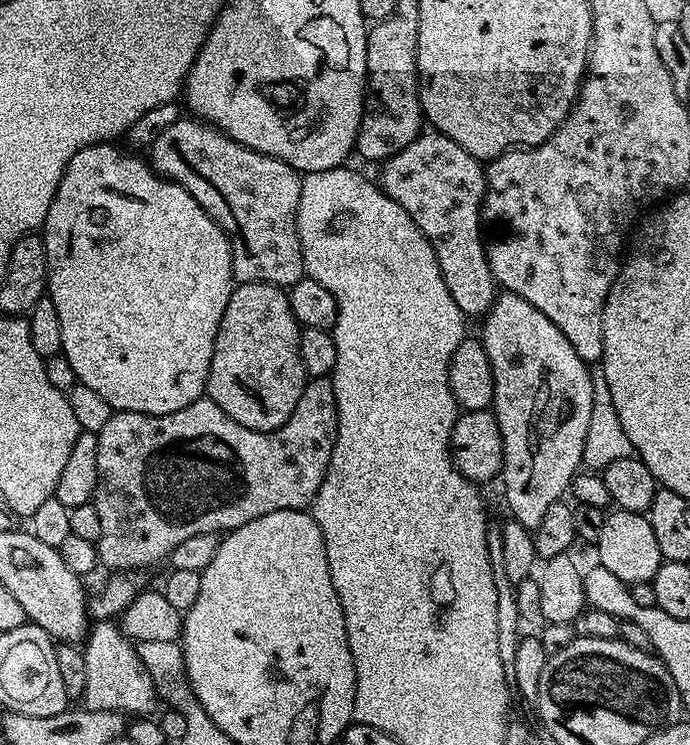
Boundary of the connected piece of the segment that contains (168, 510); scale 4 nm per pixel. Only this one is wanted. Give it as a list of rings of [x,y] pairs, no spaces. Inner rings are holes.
[[[312,378],[305,383],[304,393],[302,398],[298,398],[298,406],[294,406],[294,414],[290,414],[290,418],[282,426],[278,426],[272,432],[259,432],[258,430],[250,430],[246,426],[242,426],[238,422],[234,422],[234,418],[230,418],[230,414],[226,414],[226,410],[222,410],[212,400],[201,398],[190,402],[190,406],[186,406],[182,410],[174,410],[174,414],[162,414],[161,416],[151,416],[150,414],[142,414],[141,412],[117,412],[113,411],[110,422],[106,422],[106,426],[102,426],[102,430],[96,433],[96,441],[98,442],[98,486],[96,487],[96,494],[94,503],[98,510],[98,519],[102,522],[102,534],[96,539],[96,552],[100,556],[100,564],[103,567],[112,569],[116,574],[132,574],[137,570],[135,568],[148,568],[151,564],[160,564],[169,559],[174,550],[174,546],[178,546],[178,542],[186,542],[186,538],[194,538],[194,534],[206,534],[207,532],[215,532],[217,534],[227,533],[238,526],[246,526],[246,522],[254,522],[254,518],[262,518],[262,514],[274,514],[274,510],[304,510],[311,505],[312,501],[316,499],[318,490],[322,486],[322,482],[326,478],[326,470],[330,466],[330,458],[334,450],[334,442],[336,441],[336,431],[338,430],[338,406],[334,398],[334,386],[331,379],[328,378]]]

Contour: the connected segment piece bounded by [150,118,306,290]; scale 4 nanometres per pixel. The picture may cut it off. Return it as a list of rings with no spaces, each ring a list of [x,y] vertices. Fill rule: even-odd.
[[[181,118],[174,122],[174,126],[166,126],[151,146],[150,167],[156,175],[173,180],[188,191],[194,202],[198,202],[198,206],[202,206],[202,210],[206,210],[212,221],[225,232],[232,245],[232,274],[239,283],[279,284],[287,290],[305,279],[304,255],[296,221],[302,176],[296,169],[278,158],[234,142],[234,138],[199,118]]]

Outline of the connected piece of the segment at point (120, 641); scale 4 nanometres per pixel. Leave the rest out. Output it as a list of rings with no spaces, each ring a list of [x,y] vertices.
[[[99,620],[93,623],[86,638],[85,660],[88,664],[89,673],[86,676],[86,687],[81,696],[83,707],[90,710],[110,710],[111,712],[122,712],[128,716],[146,718],[155,715],[157,706],[160,706],[156,687],[145,664],[140,660],[135,645],[129,638],[123,635],[119,625],[115,621]]]

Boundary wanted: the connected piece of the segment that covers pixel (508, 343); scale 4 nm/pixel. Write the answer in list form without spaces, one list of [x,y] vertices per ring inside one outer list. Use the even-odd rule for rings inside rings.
[[[501,291],[495,302],[492,303],[492,309],[483,317],[482,323],[484,323],[482,343],[486,350],[486,358],[490,358],[490,370],[494,378],[494,398],[490,411],[496,415],[498,430],[502,434],[504,500],[508,503],[509,510],[512,511],[509,512],[511,519],[517,520],[519,524],[526,526],[529,530],[535,530],[538,522],[542,522],[542,514],[546,514],[546,510],[550,510],[550,506],[558,503],[563,497],[560,496],[563,492],[565,495],[571,489],[572,480],[581,471],[584,463],[586,430],[590,430],[590,410],[594,407],[594,386],[590,382],[589,365],[582,358],[578,358],[578,354],[574,354],[574,346],[570,346],[566,334],[562,334],[562,330],[558,330],[558,326],[554,326],[554,322],[550,322],[550,318],[546,318],[546,314],[542,314],[542,310],[530,306],[530,302],[526,302],[526,298],[513,292]]]

